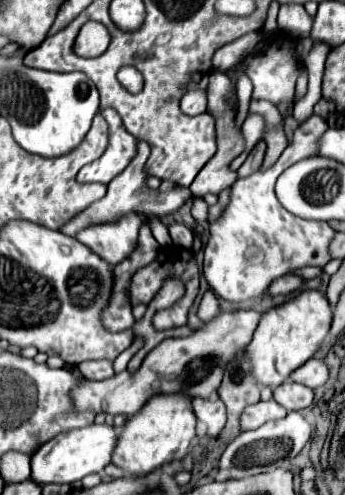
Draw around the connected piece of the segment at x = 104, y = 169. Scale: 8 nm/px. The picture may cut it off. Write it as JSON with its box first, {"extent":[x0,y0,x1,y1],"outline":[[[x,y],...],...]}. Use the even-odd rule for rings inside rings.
{"extent":[77,106,138,184],"outline":[[[106,106],[100,114],[110,126],[110,146],[100,158],[80,169],[77,174],[80,183],[109,184],[112,178],[116,178],[130,164],[130,160],[138,152],[138,138],[128,134],[118,112]]]}

